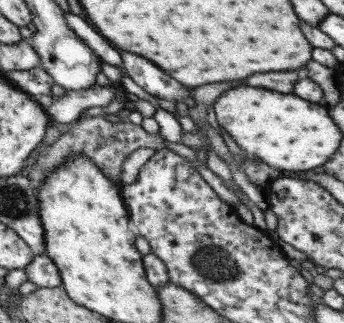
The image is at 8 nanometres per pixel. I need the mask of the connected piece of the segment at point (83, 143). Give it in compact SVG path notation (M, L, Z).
M84 111L69 124L70 128L67 132L61 134L51 146L47 146L45 150L41 150L41 153L37 154L35 164L27 176L35 189L38 188L48 171L63 165L69 157L75 157L75 155L87 157L93 165L101 170L103 175L106 175L113 183L120 184L120 167L133 150L139 148L156 150L163 147L164 139L158 133L147 133L140 125L129 121L112 123L105 120L98 112Z

